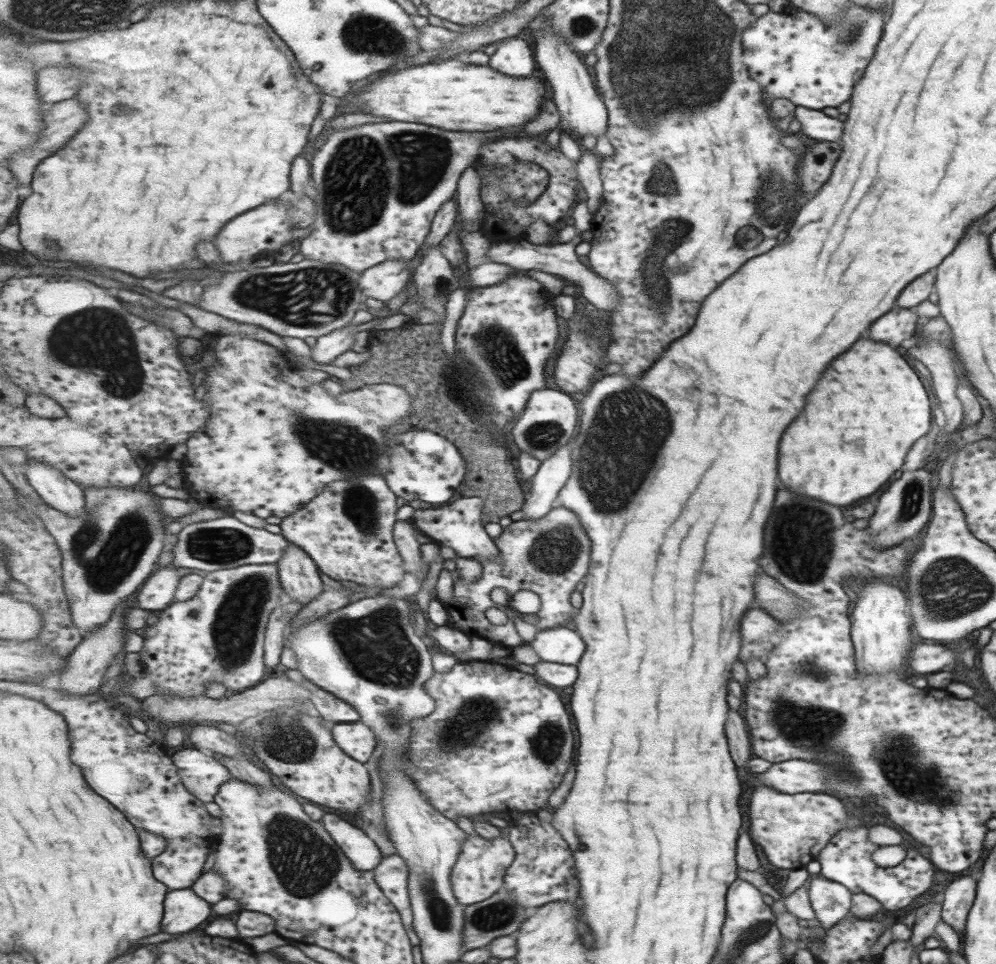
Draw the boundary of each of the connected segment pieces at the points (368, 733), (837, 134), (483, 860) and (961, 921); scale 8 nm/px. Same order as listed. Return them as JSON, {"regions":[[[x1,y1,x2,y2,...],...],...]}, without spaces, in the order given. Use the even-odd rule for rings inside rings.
{"regions":[[[361,720,354,723,336,723,332,731,335,742,338,742,347,754,359,759,359,762,369,762,378,740,370,726]],[[797,106,793,117,801,124,799,134,809,136,811,142,827,141,839,142,843,132,843,121,829,117,820,110,813,110]],[[468,835,464,842,462,854,455,865,453,883,455,896,465,906,483,902,497,894,505,886,505,876,516,859,516,850,507,838,485,840,479,835]],[[961,876,947,884,943,900,940,902,940,920,958,934,964,934,965,916,972,905,976,881,969,876]]]}

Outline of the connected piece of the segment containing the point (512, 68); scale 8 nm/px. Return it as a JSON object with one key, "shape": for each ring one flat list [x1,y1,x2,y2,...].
{"shape":[[509,38,498,43,497,52,491,58,491,66,511,76,531,76,535,72,535,54,523,39]]}

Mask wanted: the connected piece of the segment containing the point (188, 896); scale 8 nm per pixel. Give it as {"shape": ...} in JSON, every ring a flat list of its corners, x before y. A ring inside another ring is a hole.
{"shape":[[191,888,173,890,167,894,167,918,163,920,163,930,169,934,191,932,211,916,211,904,197,896]]}

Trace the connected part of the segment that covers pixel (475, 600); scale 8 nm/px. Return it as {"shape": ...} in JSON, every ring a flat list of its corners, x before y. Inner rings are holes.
{"shape":[[564,506,554,508,555,510,541,520,527,522,523,518,513,517,511,526,504,528,503,534,494,540,499,548,499,554,493,558,479,558,483,565,483,574,475,582,459,578,454,584,454,597,446,602,450,612,449,626,463,631,471,638,487,638,505,647,526,644,519,636,513,620,520,618,522,612,509,604,505,606,495,604,491,598,491,592,495,588,502,588,509,595,527,590,536,592,542,597,542,609,536,613,537,631,561,627,561,624,572,625,571,592,577,588,579,582,585,582,587,570,591,566,591,540,576,512],[495,607,502,610,509,618,503,626,491,624,485,614,489,608]]}

